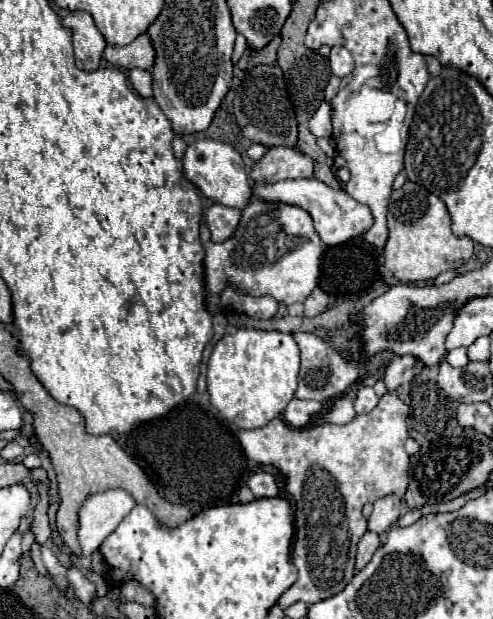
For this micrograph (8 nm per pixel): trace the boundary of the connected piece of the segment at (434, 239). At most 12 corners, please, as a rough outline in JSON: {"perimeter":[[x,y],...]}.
{"perimeter":[[413,181],[393,191],[383,267],[435,279],[473,255],[445,203]]}

